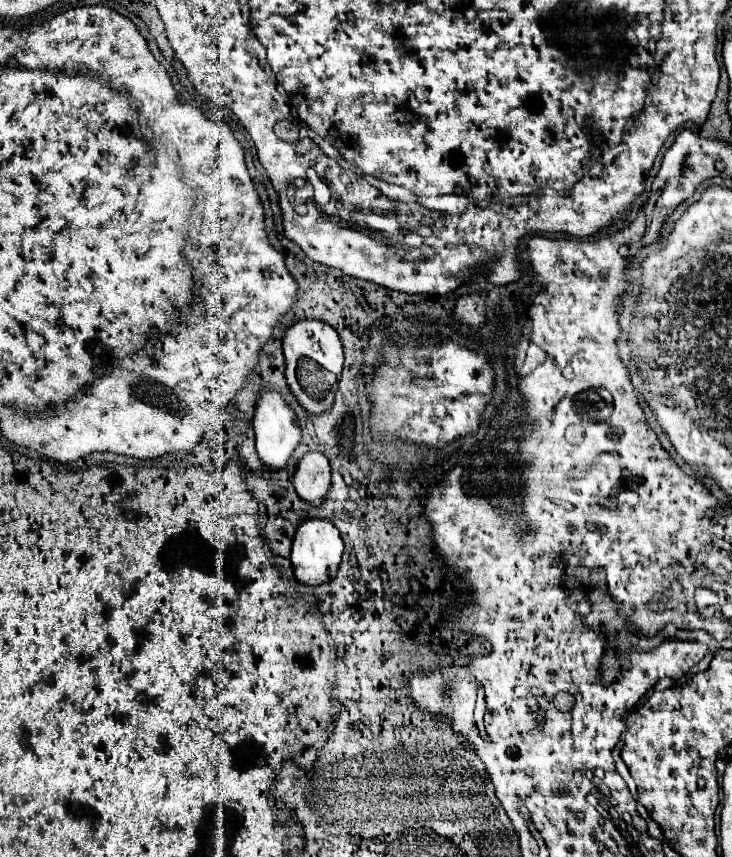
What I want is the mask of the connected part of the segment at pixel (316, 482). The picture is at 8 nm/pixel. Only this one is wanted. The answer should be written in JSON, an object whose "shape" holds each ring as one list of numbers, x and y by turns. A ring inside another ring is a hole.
{"shape":[[319,450,307,452,295,466,293,484,295,484,297,494,303,500,319,506,329,490,329,484,331,484,327,456]]}

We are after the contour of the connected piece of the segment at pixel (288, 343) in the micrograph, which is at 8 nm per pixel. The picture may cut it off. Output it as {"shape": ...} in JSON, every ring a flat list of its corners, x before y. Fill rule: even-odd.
{"shape":[[303,318,297,320,295,324,291,324,285,334,283,334,283,354,285,354,285,362,287,362,287,382,291,386,291,392,295,394,295,398,301,402,301,406,311,412,311,414,319,414,323,410,327,410,331,406,331,396,323,396,323,398,313,398,309,396,297,382,297,362,299,358,307,356,311,360,315,360,319,366,323,366,325,370,333,372,337,378,341,376,341,368,343,368,343,346,341,346,341,338,337,334,337,330,333,326,329,326,323,320,315,320,315,318]]}

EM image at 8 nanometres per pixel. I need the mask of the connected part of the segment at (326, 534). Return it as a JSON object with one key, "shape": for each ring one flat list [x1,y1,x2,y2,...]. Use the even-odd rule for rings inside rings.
{"shape":[[307,518,299,524,299,528,295,532,295,540,293,540,293,552,291,552,295,576,299,582,315,586,315,584,329,580,331,576,335,576,335,572,339,568,341,554,343,554,343,540,341,540,339,530,335,528,335,524,331,520]]}

